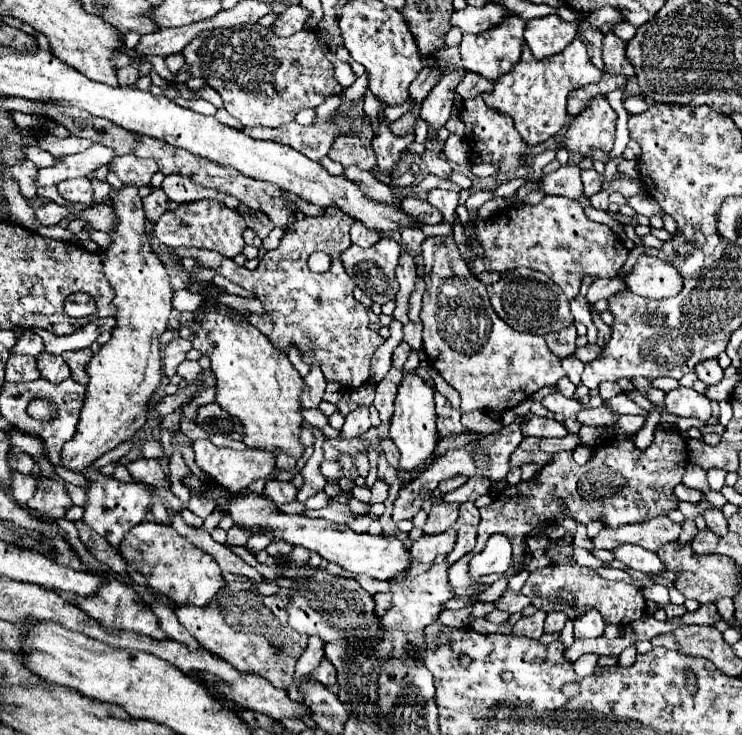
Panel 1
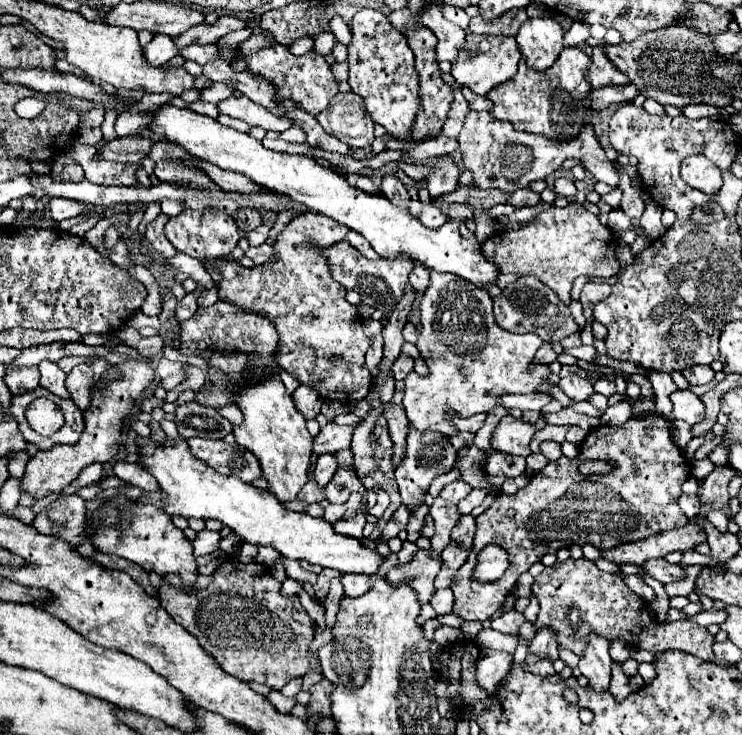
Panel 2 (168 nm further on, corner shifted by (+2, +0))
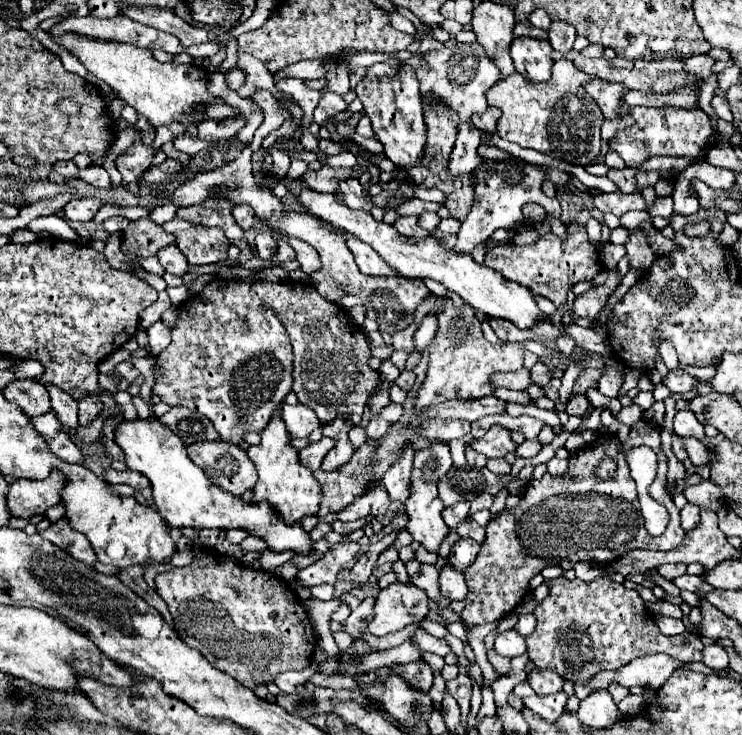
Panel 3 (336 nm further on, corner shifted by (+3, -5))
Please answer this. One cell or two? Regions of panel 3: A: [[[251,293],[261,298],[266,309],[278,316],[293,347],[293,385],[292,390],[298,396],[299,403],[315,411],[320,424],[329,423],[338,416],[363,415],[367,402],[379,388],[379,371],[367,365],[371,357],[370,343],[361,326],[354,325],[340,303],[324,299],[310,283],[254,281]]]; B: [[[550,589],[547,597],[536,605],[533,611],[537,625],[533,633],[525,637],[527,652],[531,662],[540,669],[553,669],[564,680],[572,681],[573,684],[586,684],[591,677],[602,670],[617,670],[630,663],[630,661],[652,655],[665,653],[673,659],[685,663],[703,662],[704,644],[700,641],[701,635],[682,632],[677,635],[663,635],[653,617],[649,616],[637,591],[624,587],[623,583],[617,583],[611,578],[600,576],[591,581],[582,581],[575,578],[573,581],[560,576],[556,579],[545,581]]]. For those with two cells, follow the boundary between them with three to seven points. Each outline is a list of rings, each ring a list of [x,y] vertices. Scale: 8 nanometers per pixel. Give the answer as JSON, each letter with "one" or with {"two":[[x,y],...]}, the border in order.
{"A":"one","B":"one"}

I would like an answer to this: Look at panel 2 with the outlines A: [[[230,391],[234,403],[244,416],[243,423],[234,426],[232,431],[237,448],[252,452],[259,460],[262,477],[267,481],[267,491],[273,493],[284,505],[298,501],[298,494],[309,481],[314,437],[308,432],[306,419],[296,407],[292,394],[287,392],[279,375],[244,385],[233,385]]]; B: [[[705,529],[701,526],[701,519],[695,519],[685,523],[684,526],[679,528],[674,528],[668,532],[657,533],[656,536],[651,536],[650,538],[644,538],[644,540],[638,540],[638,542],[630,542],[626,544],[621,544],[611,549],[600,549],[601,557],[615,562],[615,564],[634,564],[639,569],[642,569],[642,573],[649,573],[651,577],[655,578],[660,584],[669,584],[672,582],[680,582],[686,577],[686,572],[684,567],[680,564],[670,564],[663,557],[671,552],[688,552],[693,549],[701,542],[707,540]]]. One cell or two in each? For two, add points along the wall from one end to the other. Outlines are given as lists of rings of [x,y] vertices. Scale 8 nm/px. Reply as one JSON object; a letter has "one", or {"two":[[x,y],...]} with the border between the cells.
{"A":"one","B":{"two":[[662,558],[649,559],[641,566],[642,568]]}}

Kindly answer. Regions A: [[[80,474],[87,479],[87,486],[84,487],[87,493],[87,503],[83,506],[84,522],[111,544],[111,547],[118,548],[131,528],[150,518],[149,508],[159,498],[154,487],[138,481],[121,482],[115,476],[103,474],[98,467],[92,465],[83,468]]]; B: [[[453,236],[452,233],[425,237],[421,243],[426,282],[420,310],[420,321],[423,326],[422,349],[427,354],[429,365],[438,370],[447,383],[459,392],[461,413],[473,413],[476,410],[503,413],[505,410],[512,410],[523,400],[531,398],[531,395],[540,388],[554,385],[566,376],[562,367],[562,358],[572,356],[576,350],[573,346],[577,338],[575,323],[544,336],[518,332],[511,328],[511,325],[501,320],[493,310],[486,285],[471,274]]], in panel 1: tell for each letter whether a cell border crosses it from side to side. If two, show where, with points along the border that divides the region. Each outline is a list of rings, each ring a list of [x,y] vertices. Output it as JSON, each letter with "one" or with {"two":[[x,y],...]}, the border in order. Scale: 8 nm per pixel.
{"A":"one","B":{"two":[[542,336],[546,345],[561,358]]}}

